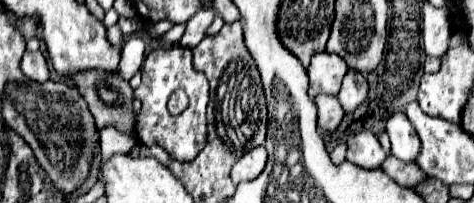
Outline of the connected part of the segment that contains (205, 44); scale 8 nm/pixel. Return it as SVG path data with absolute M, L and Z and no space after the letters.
M239 21L233 24L225 24L215 36L205 36L195 48L193 48L193 66L203 72L211 84L211 92L217 90L219 78L225 72L229 62L243 60L251 68L251 80L255 82L255 88L261 92L261 80L259 70L243 42L243 26Z

